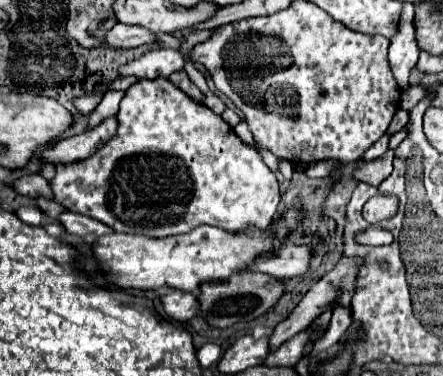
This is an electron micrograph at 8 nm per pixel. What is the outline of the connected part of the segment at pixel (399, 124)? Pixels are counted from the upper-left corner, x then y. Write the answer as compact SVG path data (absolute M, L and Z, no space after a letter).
M404 109L396 111L396 115L394 115L394 119L392 119L390 127L388 127L390 135L392 135L392 133L396 133L396 131L400 131L400 129L408 123L408 119L410 119L410 113L408 113L408 111L404 111Z

